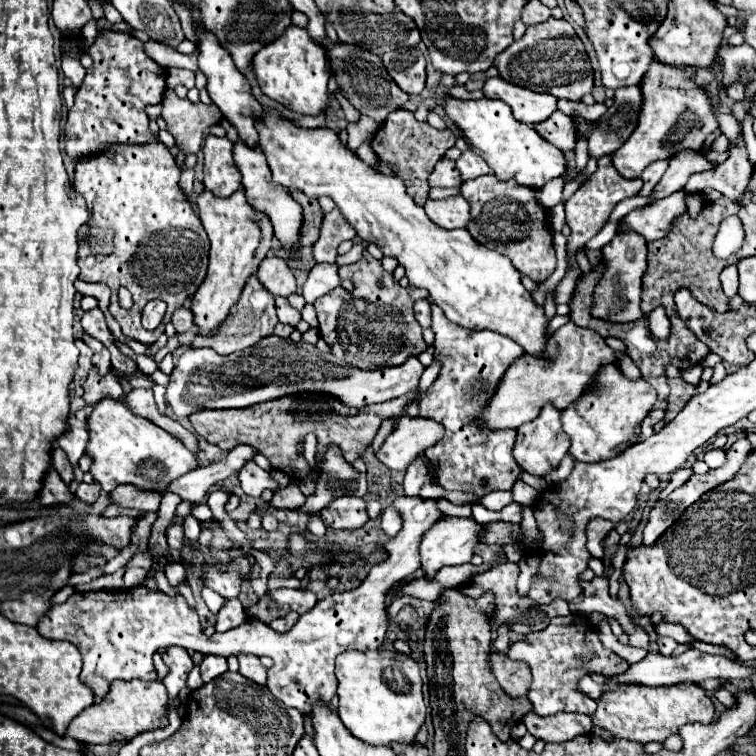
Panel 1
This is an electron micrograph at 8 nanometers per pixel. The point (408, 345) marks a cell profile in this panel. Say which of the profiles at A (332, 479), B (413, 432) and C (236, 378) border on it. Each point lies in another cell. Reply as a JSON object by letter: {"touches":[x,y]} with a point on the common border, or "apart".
{"A":"apart","B":"apart","C":{"touches":[368,369]}}

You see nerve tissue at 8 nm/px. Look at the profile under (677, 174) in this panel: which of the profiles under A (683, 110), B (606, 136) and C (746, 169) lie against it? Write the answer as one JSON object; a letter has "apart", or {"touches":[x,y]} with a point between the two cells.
{"A":{"touches":[683,151]},"B":"apart","C":{"touches":[697,172]}}

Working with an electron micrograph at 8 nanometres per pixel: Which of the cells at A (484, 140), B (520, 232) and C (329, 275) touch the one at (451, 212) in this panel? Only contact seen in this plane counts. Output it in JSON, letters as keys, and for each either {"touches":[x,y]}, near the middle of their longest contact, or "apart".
{"A":"apart","B":{"touches":[468,208]},"C":"apart"}

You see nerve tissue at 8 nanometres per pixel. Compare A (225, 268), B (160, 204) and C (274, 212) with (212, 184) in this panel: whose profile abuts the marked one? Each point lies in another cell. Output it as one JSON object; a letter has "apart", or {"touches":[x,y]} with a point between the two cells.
{"A":{"touches":[222,196]},"B":"apart","C":{"touches":[237,166]}}

